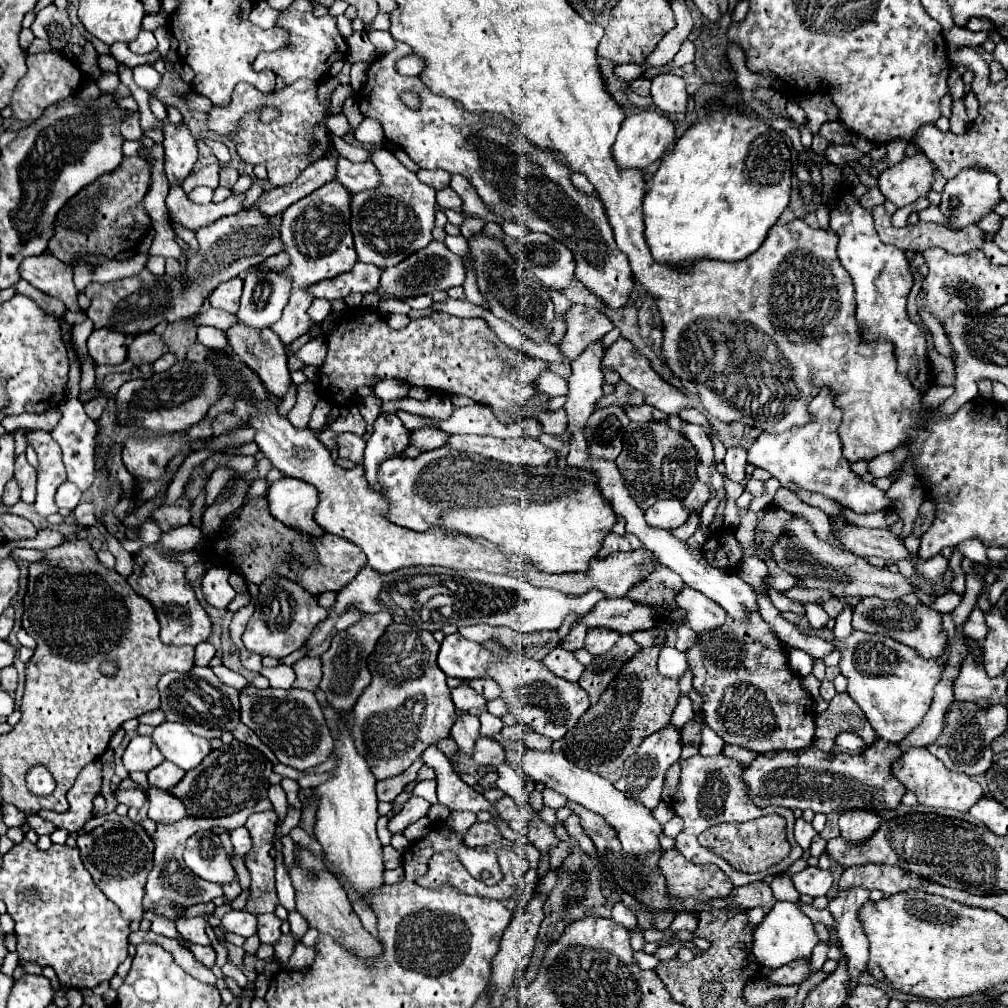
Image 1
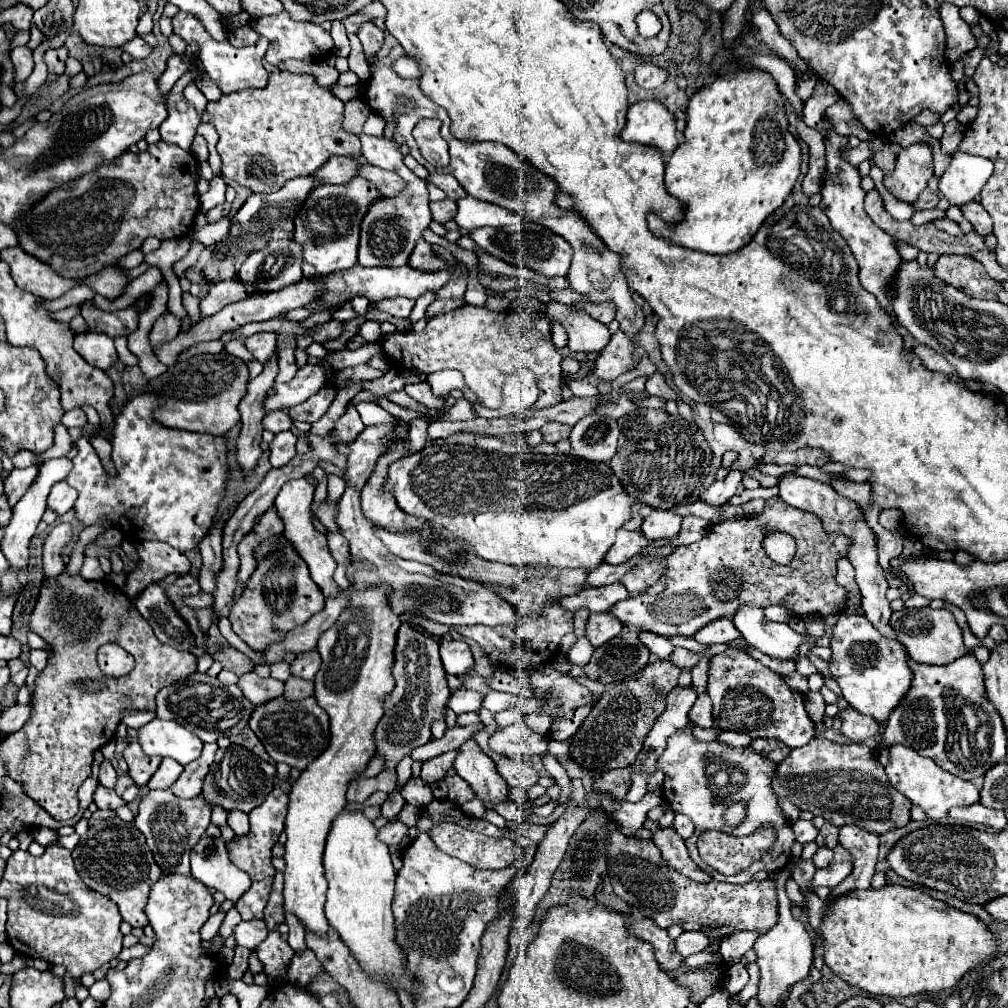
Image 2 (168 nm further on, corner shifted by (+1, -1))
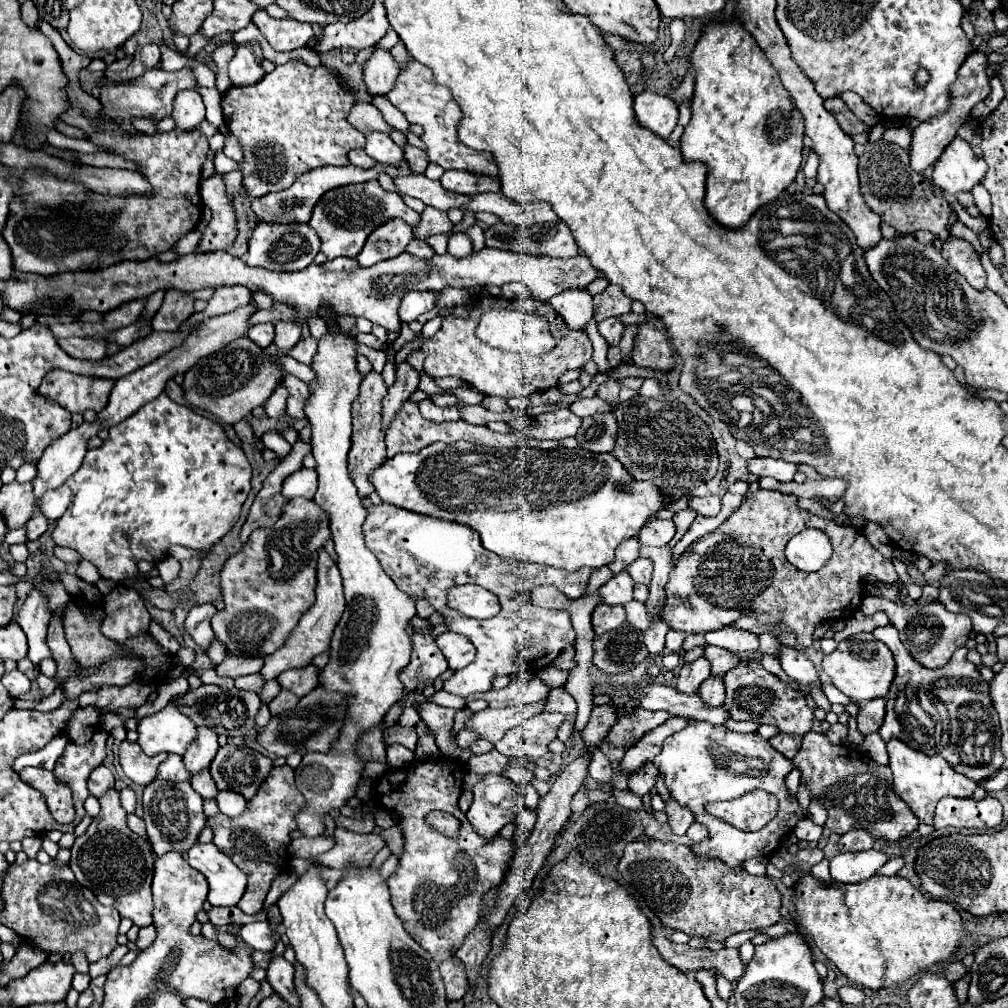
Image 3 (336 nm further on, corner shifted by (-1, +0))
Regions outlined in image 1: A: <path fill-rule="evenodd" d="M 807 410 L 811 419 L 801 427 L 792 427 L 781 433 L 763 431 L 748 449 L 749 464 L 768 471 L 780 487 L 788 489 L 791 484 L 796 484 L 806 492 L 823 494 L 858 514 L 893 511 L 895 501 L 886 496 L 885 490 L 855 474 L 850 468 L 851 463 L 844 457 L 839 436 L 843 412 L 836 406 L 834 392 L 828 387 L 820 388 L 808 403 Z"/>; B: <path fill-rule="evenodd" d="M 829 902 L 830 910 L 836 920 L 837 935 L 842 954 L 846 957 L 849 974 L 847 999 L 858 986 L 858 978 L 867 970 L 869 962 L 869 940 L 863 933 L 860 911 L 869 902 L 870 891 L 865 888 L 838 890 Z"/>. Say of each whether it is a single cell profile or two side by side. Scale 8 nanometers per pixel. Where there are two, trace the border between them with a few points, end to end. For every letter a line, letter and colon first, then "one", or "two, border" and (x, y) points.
A: one
B: one

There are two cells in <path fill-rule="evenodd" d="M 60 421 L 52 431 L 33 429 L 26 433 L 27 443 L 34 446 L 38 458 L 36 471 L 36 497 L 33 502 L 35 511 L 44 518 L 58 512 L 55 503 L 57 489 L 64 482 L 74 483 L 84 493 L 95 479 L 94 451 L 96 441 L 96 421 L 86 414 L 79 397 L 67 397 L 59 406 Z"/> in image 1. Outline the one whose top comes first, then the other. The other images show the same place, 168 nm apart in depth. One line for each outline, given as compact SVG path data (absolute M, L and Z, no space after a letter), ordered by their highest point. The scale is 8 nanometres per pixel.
M67 397L59 406L60 421L50 431L50 436L60 447L64 462L67 482L74 483L84 493L95 479L94 451L96 441L96 421L86 414L83 403L79 397Z
M33 429L26 433L27 443L34 446L38 458L36 471L35 511L44 518L58 512L55 503L57 489L67 481L67 474L58 444L45 430Z

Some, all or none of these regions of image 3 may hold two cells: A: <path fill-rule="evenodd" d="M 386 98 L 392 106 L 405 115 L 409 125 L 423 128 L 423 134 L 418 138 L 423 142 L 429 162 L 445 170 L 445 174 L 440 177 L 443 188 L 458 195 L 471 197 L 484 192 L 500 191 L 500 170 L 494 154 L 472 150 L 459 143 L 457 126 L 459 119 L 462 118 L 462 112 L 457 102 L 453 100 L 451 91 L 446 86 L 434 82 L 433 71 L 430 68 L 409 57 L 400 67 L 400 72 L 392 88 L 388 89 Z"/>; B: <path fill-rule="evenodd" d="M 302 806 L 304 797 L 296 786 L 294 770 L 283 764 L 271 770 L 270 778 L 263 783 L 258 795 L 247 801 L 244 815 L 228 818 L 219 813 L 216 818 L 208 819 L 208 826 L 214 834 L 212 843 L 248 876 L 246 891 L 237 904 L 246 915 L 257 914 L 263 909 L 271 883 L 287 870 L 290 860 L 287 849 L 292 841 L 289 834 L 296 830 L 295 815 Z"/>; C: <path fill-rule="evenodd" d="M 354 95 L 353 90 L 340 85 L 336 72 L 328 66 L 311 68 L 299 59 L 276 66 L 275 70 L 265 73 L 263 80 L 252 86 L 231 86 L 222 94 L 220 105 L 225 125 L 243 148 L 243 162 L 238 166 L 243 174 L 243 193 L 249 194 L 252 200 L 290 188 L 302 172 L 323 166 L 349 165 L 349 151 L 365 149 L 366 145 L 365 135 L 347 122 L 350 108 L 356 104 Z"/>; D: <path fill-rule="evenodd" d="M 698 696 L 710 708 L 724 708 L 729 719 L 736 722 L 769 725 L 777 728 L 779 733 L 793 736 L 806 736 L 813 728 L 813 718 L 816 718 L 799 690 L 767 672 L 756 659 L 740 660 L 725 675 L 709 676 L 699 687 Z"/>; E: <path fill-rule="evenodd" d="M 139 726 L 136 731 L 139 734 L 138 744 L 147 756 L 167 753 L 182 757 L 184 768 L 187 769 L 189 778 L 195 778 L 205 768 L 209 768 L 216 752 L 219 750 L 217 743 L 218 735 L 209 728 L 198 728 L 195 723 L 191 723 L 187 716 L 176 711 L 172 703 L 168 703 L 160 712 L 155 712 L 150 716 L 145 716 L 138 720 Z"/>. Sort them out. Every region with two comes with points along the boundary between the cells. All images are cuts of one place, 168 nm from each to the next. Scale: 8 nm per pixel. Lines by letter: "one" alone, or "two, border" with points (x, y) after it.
A: two, border (445, 171), (447, 169), (464, 170), (478, 175), (490, 176), (498, 180)
B: one
C: one
D: two, border (724, 675), (722, 678), (724, 692), (722, 706)
E: two, border (198, 728), (196, 735), (186, 747), (182, 756)

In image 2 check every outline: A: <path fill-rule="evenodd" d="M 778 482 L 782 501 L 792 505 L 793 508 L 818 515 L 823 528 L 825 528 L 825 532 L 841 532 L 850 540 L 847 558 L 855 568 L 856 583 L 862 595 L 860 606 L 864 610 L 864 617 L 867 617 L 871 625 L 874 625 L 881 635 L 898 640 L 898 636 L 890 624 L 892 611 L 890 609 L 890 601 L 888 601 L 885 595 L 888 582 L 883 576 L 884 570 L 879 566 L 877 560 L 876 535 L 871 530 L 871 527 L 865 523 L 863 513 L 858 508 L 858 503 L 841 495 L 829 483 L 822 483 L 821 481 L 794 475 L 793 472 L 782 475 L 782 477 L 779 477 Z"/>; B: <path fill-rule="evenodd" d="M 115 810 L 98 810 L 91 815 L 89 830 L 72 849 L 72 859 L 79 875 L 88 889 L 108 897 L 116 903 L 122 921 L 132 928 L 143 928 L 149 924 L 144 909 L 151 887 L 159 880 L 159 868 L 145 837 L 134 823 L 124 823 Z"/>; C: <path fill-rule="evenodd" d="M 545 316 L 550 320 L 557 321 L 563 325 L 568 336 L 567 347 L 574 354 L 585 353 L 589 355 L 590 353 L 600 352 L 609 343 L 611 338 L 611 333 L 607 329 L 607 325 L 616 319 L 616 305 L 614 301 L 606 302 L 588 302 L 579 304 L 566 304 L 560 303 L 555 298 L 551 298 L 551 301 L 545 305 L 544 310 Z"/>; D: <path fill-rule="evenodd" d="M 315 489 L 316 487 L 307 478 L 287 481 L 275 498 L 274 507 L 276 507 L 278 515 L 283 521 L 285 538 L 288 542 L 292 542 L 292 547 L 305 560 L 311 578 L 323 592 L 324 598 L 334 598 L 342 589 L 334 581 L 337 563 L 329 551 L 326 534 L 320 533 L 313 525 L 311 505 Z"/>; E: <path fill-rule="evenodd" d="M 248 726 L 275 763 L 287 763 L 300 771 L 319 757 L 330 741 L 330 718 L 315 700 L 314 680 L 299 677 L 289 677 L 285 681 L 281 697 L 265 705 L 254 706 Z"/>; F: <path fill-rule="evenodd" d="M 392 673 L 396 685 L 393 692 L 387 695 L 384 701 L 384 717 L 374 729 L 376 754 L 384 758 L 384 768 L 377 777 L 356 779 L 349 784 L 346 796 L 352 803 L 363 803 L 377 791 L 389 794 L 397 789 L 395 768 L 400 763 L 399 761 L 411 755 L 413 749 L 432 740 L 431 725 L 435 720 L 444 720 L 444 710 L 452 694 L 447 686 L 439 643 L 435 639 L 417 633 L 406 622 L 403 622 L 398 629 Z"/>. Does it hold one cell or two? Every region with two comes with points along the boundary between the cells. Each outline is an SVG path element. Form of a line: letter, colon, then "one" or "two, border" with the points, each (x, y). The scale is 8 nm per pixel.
A: one
B: one
C: two, border (574, 304), (577, 309), (586, 311), (594, 319), (606, 325)
D: one
E: two, border (282, 696), (291, 701), (313, 696)
F: one

